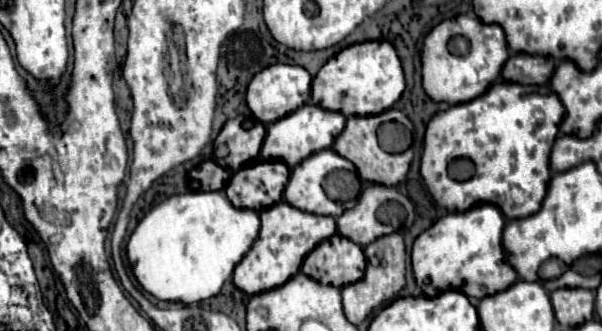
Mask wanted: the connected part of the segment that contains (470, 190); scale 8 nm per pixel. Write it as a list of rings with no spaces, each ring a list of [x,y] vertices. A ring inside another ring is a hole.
[[[497,81],[473,101],[453,105],[447,111],[439,111],[433,115],[425,133],[421,177],[433,199],[449,211],[467,211],[479,203],[493,203],[507,219],[523,219],[539,211],[541,201],[547,193],[547,183],[551,179],[549,153],[559,133],[561,121],[563,103],[559,103],[559,97],[555,95],[555,91],[551,91],[551,87],[519,87],[519,83]],[[459,157],[467,157],[475,163],[477,171],[467,181],[455,181],[447,175],[449,161]]]

